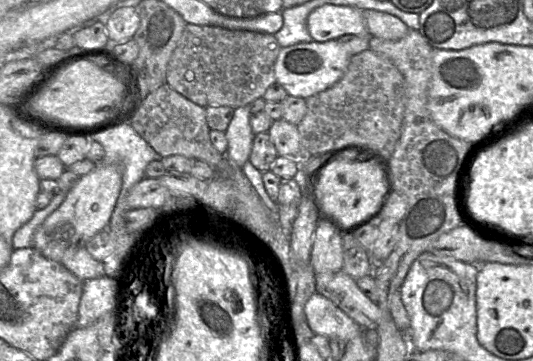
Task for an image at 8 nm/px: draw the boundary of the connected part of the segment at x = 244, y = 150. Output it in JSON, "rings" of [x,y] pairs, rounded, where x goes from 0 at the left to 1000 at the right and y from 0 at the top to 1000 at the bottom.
{"rings":[[[467,291],[441,299],[437,324],[420,363],[428,391],[426,438],[454,465],[467,440],[477,371],[469,341]]]}

